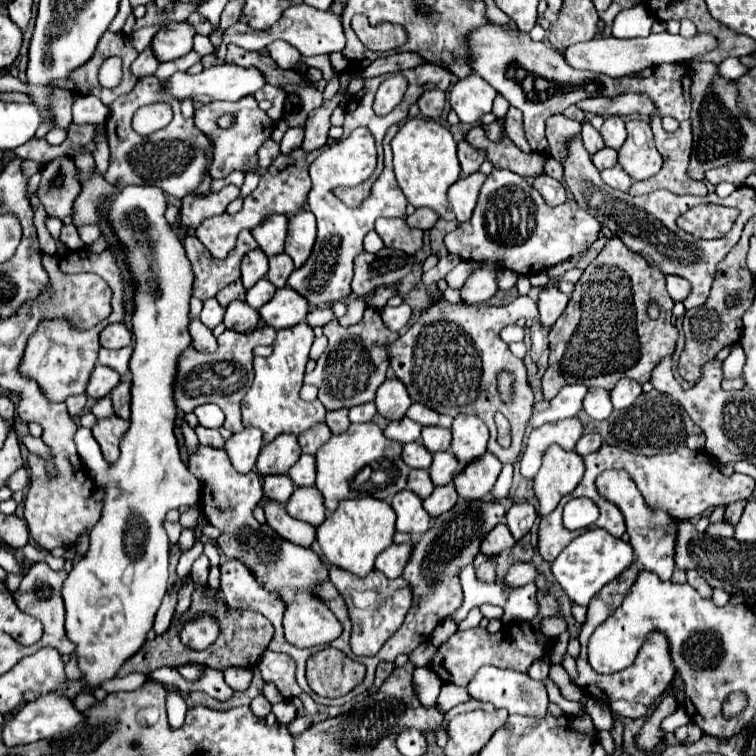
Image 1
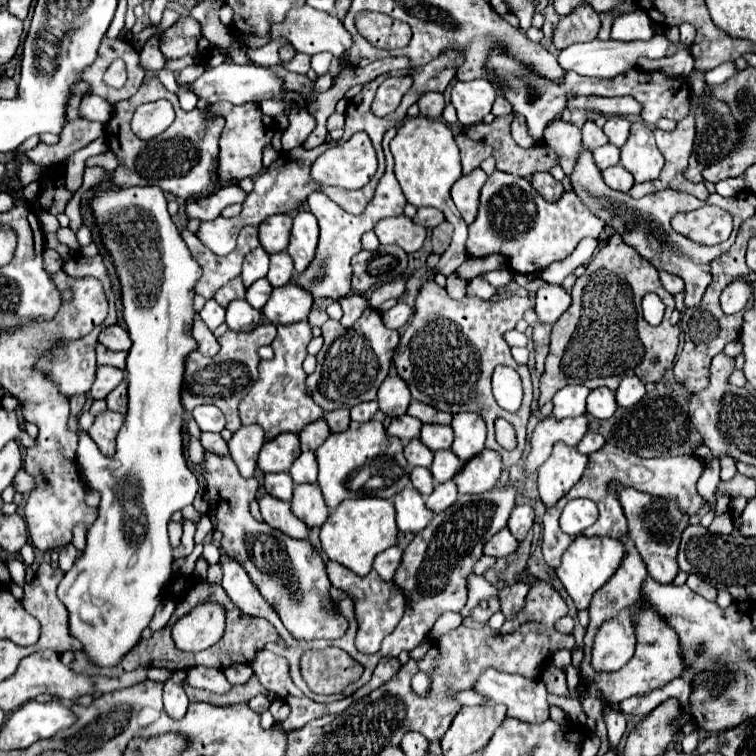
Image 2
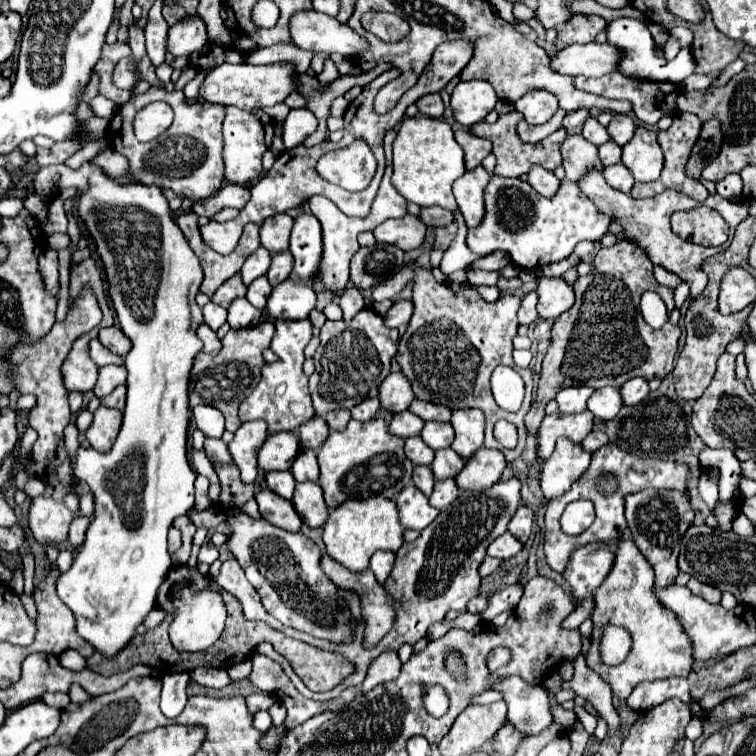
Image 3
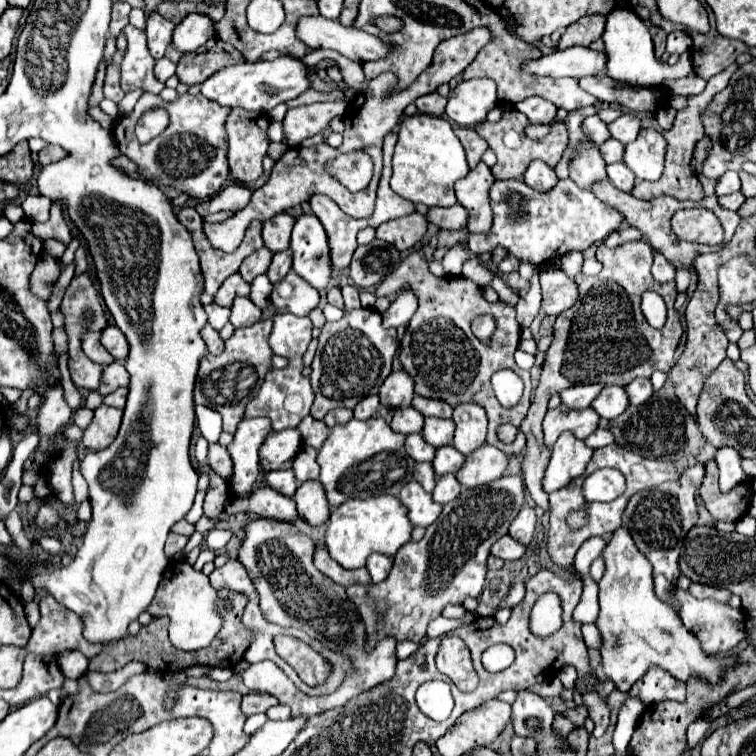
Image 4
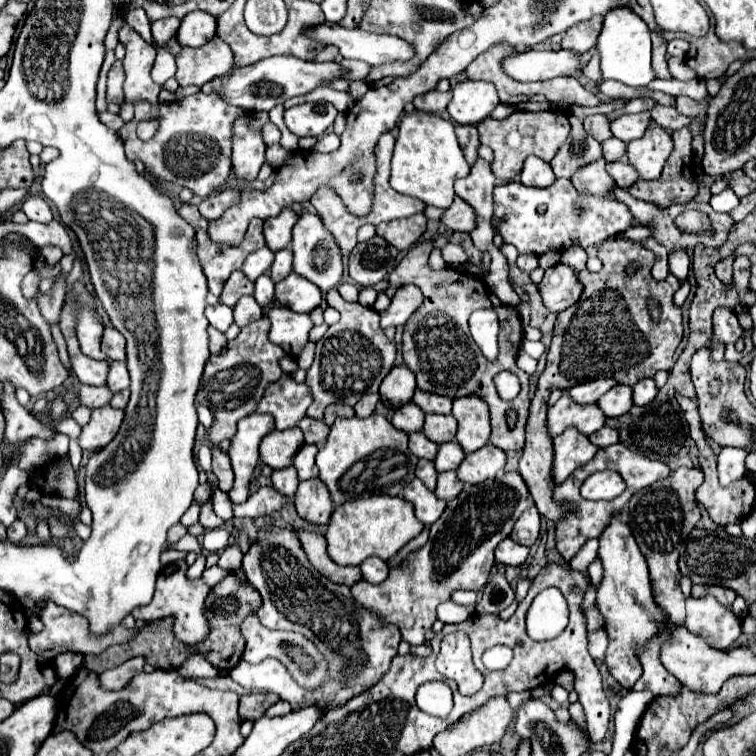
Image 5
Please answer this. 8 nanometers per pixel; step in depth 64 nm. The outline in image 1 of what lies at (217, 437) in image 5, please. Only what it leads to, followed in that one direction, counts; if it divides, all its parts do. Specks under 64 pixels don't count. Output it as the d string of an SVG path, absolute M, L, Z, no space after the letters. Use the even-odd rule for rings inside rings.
M258 326L254 332L240 334L234 330L226 330L218 336L218 350L212 354L200 354L192 346L186 348L178 358L176 368L176 380L174 380L174 402L178 410L184 414L192 412L196 406L202 406L206 402L214 402L222 408L226 420L224 426L230 432L240 432L242 420L238 404L246 396L250 384L252 384L252 350L258 344L272 344L276 338L276 330L268 326Z

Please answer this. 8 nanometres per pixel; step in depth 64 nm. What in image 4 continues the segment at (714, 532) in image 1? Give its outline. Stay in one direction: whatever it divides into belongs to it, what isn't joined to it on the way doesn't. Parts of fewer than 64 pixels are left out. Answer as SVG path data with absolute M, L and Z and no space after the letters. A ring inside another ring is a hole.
M706 462L706 478L700 486L700 494L706 502L706 508L716 520L724 522L736 522L746 512L750 492L742 484L736 486L730 494L722 494L718 490L718 466L716 462Z

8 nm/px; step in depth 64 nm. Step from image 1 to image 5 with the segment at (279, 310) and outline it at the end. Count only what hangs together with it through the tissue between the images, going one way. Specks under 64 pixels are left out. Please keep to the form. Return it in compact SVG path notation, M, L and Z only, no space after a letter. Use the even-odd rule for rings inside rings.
M290 272L284 280L276 284L274 300L284 308L292 308L292 312L308 314L316 306L320 306L322 294L312 282L304 280L296 272Z

